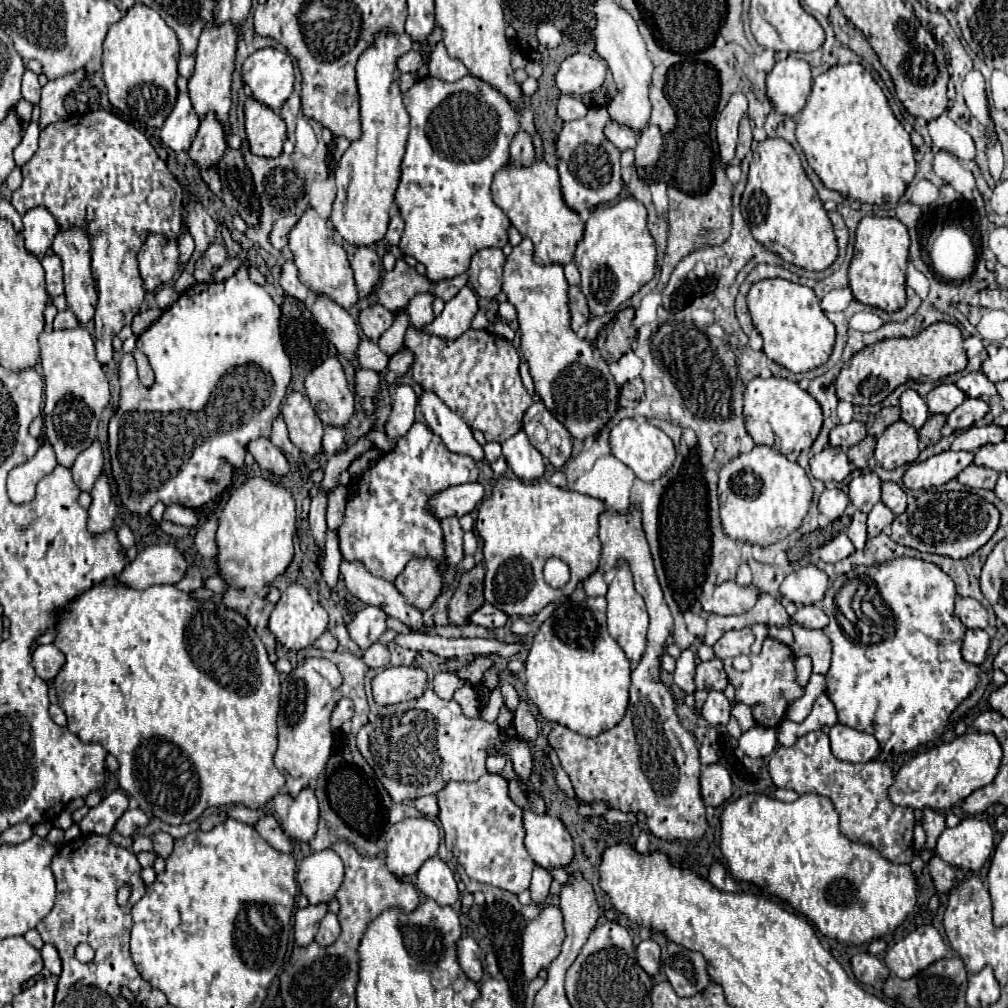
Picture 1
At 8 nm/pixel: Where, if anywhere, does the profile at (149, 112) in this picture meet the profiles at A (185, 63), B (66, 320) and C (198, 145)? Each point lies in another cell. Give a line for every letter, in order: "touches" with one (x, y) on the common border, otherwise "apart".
A: touches (177, 63)
B: apart
C: apart

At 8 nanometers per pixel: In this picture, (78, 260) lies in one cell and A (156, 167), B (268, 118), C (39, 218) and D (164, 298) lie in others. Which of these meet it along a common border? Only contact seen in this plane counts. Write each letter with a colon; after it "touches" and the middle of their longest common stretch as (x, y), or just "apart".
A: touches (90, 262)
B: apart
C: touches (53, 237)
D: apart

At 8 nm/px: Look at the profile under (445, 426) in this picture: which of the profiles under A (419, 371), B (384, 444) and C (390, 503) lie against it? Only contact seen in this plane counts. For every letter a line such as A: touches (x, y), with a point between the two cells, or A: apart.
A: touches (449, 408)
B: apart
C: touches (447, 446)

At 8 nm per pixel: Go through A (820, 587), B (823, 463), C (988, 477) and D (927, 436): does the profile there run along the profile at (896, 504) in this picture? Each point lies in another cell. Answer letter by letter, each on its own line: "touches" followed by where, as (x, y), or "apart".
A: apart
B: apart
C: apart
D: apart

